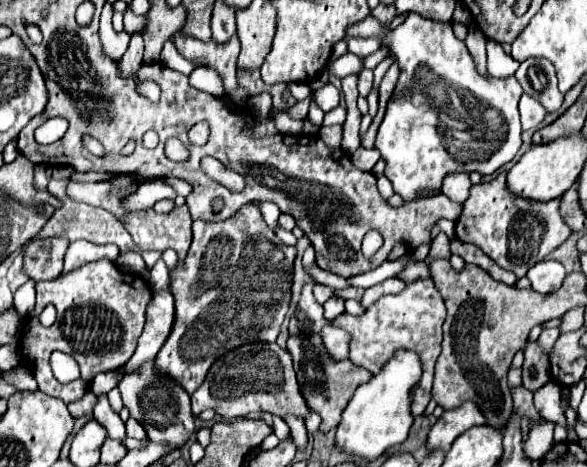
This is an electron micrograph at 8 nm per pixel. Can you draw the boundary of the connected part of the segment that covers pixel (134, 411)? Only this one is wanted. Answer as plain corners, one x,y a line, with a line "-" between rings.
145,362
137,370
125,374
125,378
119,382
119,390
125,408
135,420
141,422
151,442
171,442
175,446
183,446
193,436
195,416
191,412
189,394
173,378
163,372
159,374
155,362

